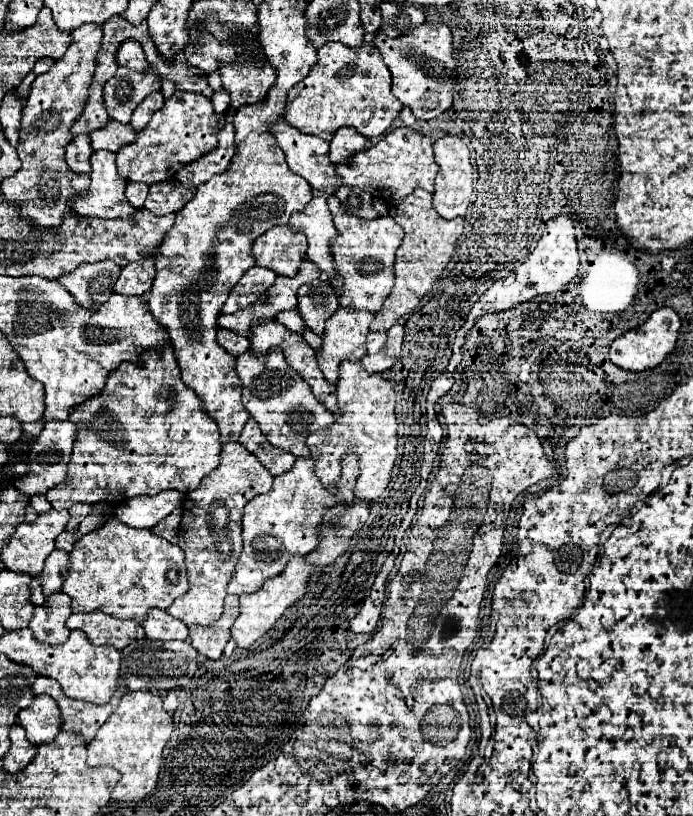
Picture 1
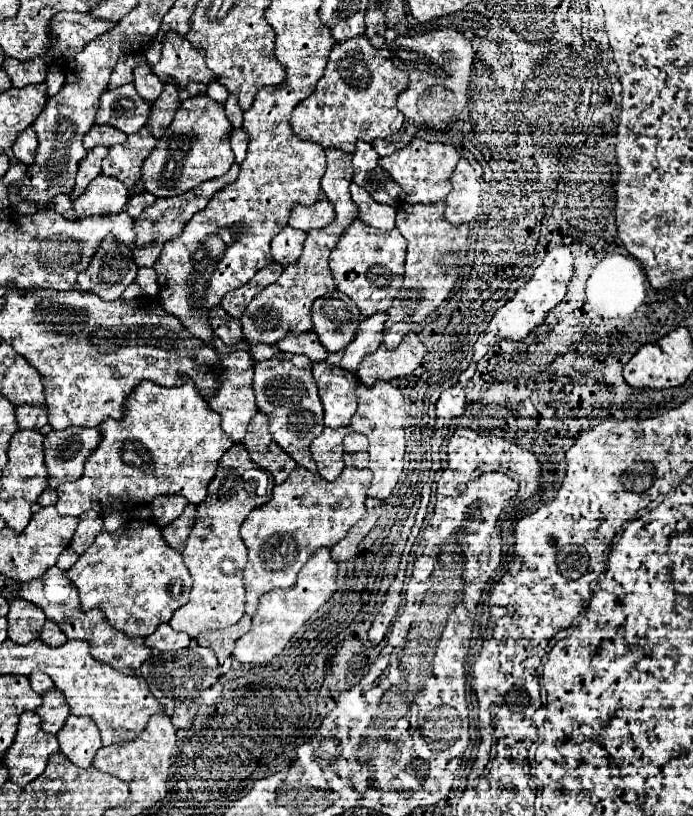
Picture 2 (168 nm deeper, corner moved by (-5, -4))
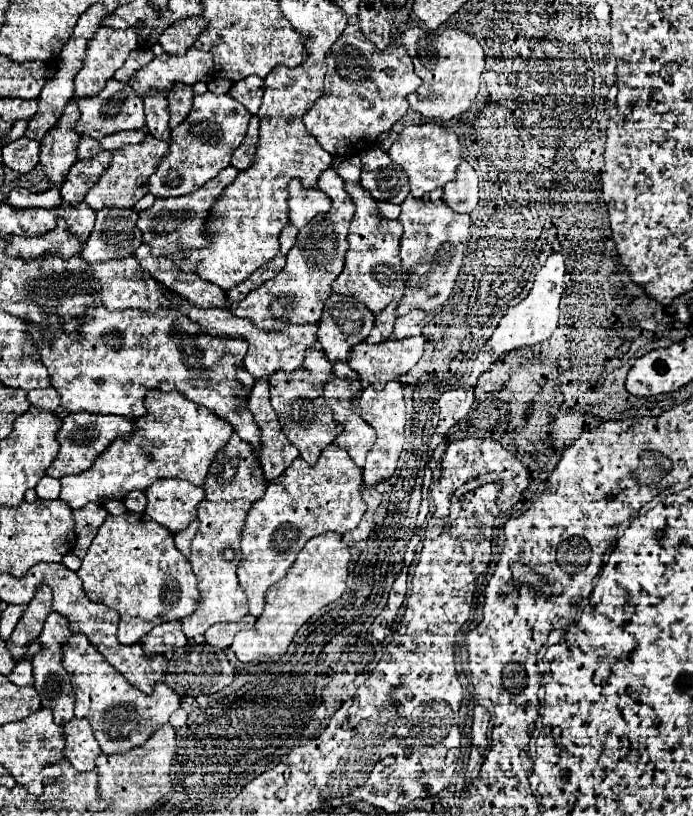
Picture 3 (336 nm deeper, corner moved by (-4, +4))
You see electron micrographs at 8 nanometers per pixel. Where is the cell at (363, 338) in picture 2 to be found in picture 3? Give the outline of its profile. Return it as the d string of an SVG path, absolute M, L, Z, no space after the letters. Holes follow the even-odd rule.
M392 301L378 317L376 317L376 327L380 329L382 337L388 339L392 335L392 327L394 327L394 321L396 321L396 307L398 307L398 301Z

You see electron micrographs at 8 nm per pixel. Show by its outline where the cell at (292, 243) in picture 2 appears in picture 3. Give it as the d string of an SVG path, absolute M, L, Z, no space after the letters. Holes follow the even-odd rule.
M286 225L280 233L280 253L282 255L288 255L288 251L292 249L294 241L296 241L296 235L298 235L298 229L294 229L294 225Z

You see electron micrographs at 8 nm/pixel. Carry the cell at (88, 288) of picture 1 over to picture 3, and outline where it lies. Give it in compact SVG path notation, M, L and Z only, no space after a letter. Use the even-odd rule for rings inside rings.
M102 207L100 211L96 211L96 227L82 249L82 257L88 263L96 263L96 261L108 261L132 255L142 245L142 231L136 227L136 221L138 221L136 209Z

